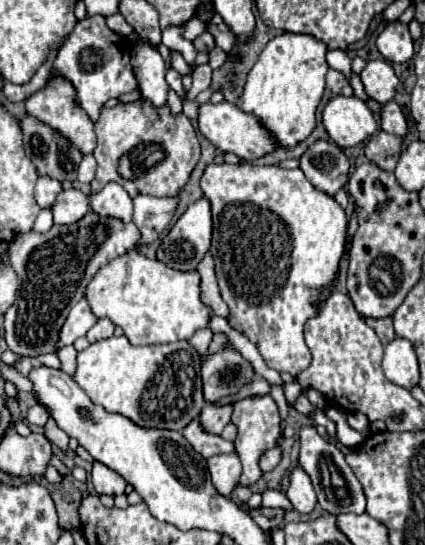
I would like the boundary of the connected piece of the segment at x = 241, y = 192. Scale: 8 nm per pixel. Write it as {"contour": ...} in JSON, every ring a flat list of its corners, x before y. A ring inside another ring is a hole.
{"contour":[[251,163,239,165,209,165,201,177,201,189,211,201,213,211,213,243,215,275,223,301,229,305,229,325,243,333,259,349,263,361,289,375,299,375,311,365,311,353,303,341,303,325,315,317,329,297,329,287,335,281,347,235,347,215,329,195,321,195,303,175,301,169,281,169,277,165,257,167]]}

